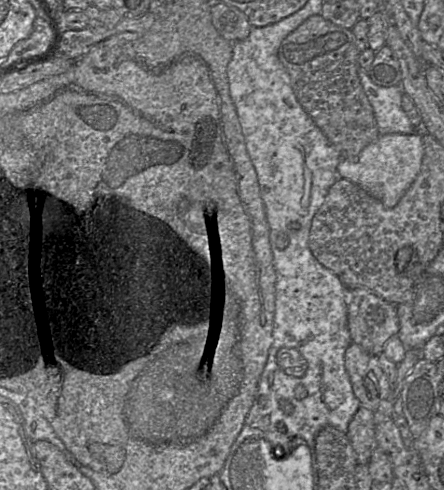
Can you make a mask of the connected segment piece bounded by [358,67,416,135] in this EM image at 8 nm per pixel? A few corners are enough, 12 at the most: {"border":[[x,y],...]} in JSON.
{"border":[[358,75],[380,135],[415,134],[402,108],[402,85]]}

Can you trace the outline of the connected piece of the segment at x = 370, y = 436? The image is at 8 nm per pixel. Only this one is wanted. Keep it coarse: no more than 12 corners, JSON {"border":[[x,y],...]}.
{"border":[[360,406],[346,436],[357,464],[378,447],[374,412]]}

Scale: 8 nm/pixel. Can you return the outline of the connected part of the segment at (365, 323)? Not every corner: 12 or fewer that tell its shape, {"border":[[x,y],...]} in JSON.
{"border":[[348,289],[351,340],[372,355],[398,334],[396,306]]}

